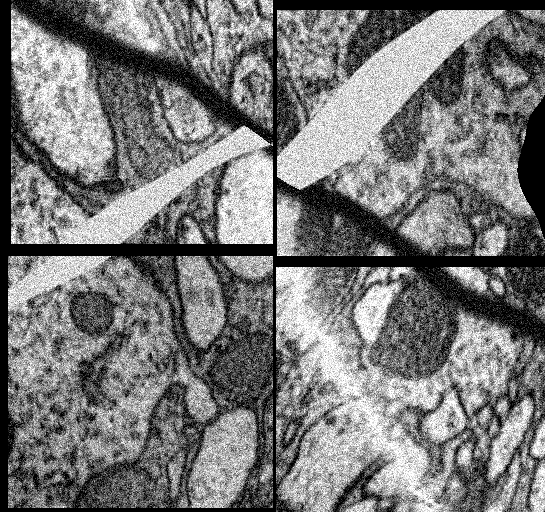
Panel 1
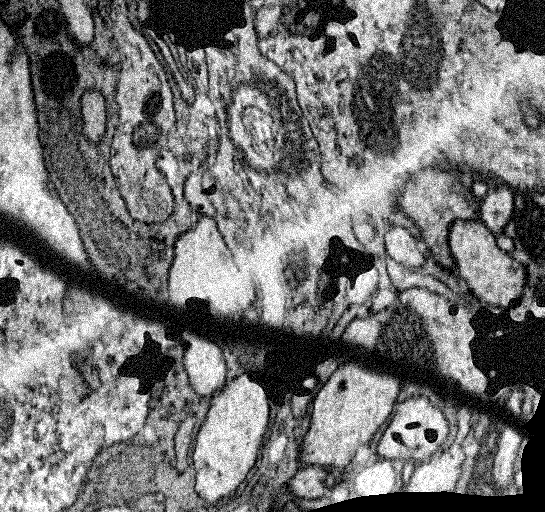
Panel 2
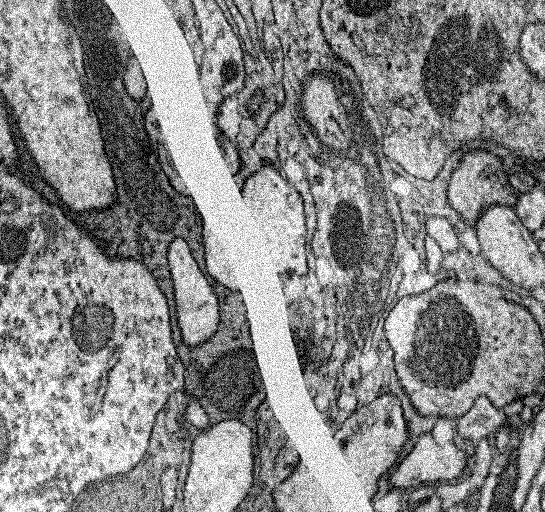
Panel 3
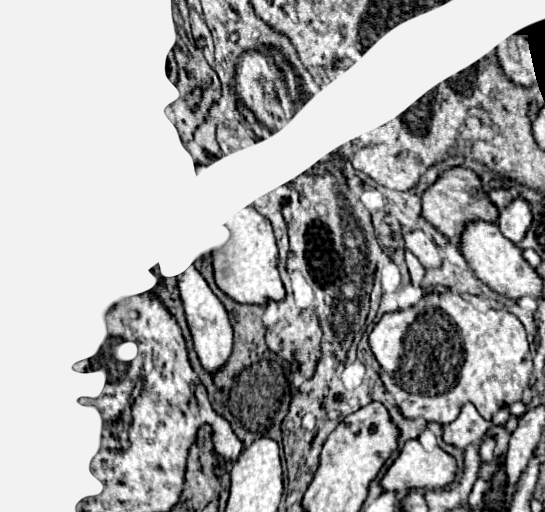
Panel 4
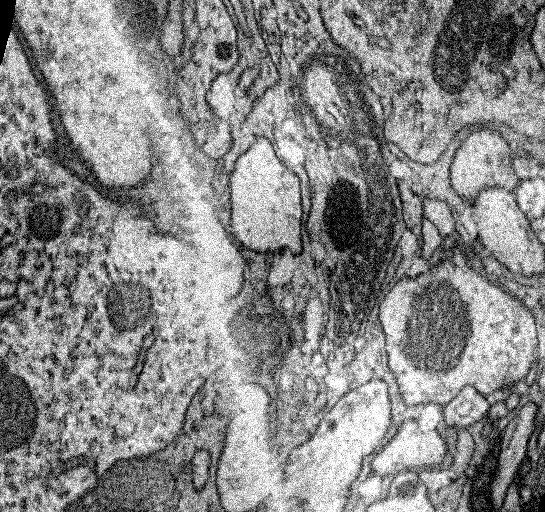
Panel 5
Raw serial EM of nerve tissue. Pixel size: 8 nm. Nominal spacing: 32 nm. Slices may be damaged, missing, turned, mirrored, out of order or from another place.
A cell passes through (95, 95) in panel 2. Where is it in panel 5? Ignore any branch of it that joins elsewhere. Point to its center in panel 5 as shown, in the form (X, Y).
(172, 38)

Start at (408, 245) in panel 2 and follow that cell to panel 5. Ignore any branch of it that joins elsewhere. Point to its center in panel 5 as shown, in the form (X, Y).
(439, 213)

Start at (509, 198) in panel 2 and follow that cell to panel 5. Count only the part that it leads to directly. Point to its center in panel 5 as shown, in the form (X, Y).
(532, 197)

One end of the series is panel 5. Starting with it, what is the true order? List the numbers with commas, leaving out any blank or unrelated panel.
5, 3, 4, 1, 2

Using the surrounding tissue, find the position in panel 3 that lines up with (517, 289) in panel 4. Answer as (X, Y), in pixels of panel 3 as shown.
(533, 279)

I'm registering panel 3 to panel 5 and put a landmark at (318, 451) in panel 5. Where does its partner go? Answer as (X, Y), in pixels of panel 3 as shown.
(301, 484)

